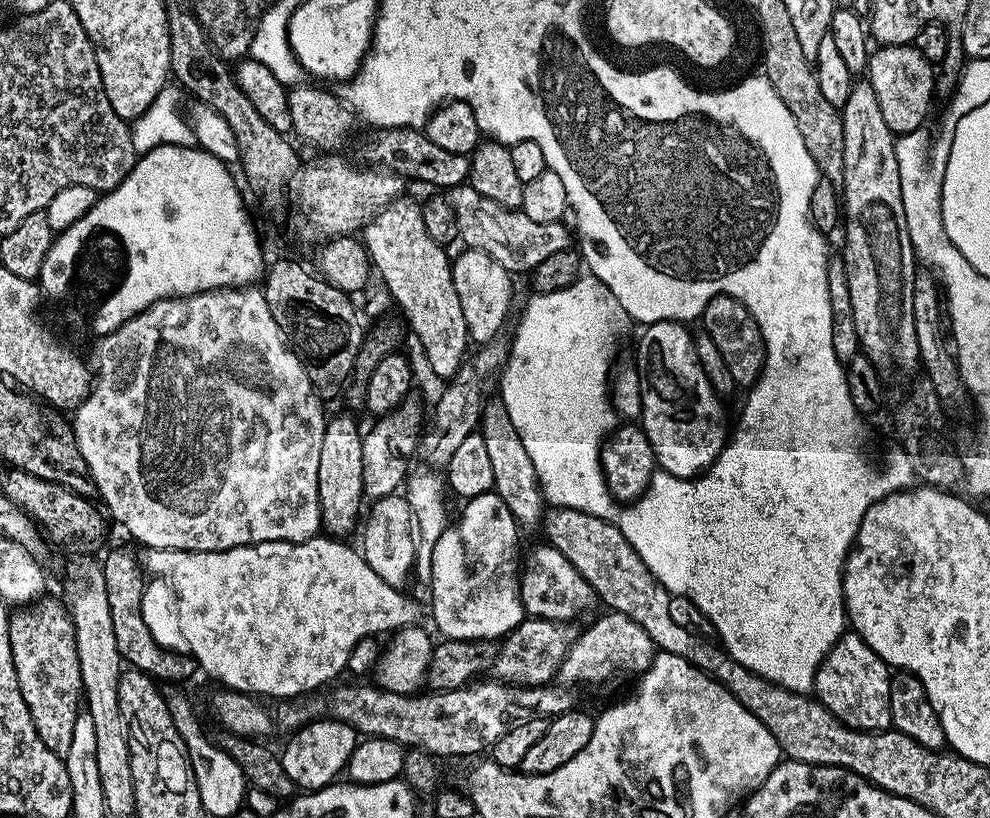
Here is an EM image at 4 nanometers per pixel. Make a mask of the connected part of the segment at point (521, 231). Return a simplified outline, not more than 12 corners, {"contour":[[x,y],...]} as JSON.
{"contour":[[467,182],[446,198],[459,239],[507,272],[570,248],[567,223],[503,208]]}

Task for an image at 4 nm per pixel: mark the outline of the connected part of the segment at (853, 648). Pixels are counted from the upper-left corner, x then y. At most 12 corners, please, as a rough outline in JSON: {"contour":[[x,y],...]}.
{"contour":[[845,631],[815,699],[862,732],[893,727],[889,665]]}

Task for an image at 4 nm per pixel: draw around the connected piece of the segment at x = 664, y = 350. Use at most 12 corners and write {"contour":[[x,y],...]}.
{"contour":[[649,323],[634,367],[663,471],[707,472],[730,439],[693,333]]}

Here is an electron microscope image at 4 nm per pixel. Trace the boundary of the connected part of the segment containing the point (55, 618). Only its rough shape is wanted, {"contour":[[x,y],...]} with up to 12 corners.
{"contour":[[59,599],[9,615],[18,686],[63,758],[82,711],[72,617]]}

